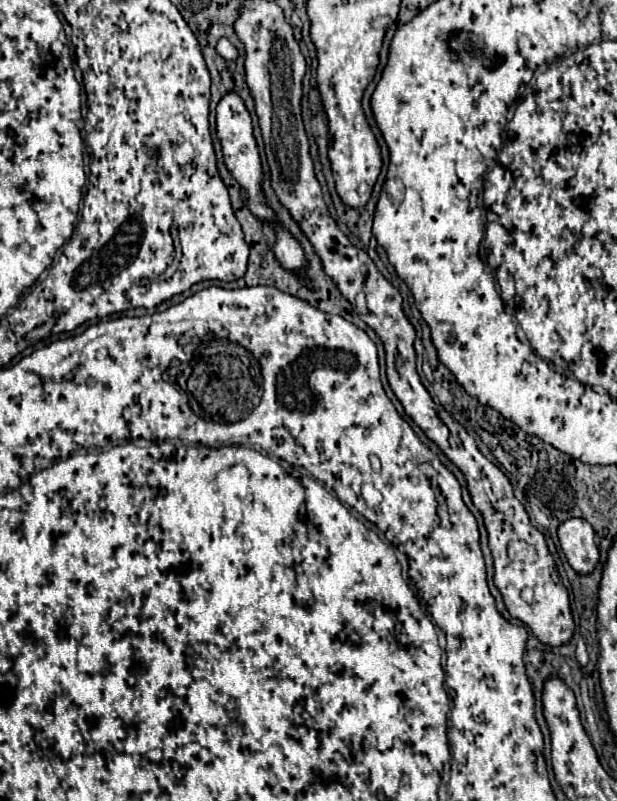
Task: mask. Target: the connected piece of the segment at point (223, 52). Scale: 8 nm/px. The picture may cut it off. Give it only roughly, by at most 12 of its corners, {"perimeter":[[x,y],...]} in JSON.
{"perimeter":[[229,39],[217,43],[217,53],[225,61],[235,61],[239,51]]}

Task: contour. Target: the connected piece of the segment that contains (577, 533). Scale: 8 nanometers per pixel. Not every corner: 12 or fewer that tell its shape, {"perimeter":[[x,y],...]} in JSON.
{"perimeter":[[573,517],[557,535],[569,565],[591,573],[599,561],[593,527]]}

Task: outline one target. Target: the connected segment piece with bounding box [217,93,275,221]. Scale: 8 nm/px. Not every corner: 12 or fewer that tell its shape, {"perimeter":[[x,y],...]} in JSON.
{"perimeter":[[239,93],[217,105],[217,135],[229,171],[261,221],[275,213],[261,191],[261,159]]}

